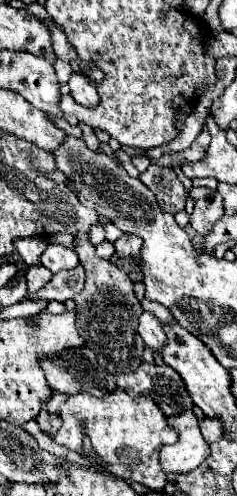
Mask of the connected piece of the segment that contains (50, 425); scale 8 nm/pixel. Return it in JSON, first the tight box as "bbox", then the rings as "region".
{"bbox":[36,406,60,436],"region":[[[46,406],[42,408],[42,412],[40,412],[40,416],[36,418],[38,420],[38,424],[40,424],[40,428],[44,430],[44,434],[48,434],[48,436],[52,436],[54,432],[56,432],[56,428],[60,428],[58,426],[58,422],[60,422],[60,418],[56,416],[56,414],[48,414],[48,410],[46,410]]]}

